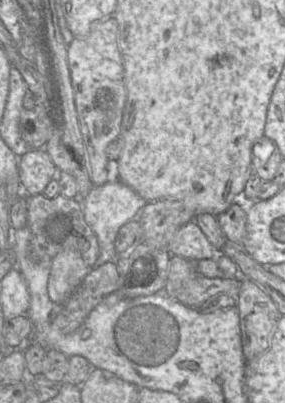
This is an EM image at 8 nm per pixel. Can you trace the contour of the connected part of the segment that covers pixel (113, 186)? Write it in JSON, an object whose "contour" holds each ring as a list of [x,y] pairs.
{"contour":[[[105,182],[103,185],[92,186],[88,194],[81,200],[81,206],[86,223],[95,233],[100,254],[93,267],[106,262],[116,262],[118,254],[115,249],[115,239],[120,228],[127,222],[136,219],[147,202],[122,182]]]}

